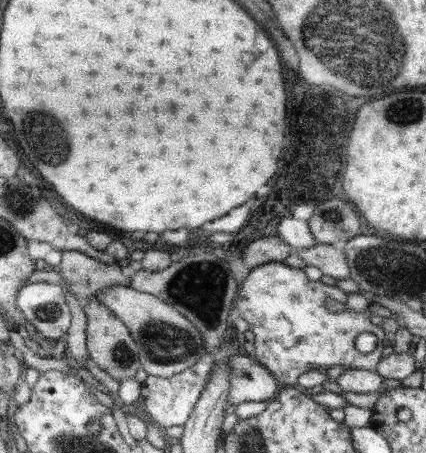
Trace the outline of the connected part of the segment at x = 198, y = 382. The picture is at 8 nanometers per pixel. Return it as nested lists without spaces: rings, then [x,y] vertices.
[[[205,353],[203,358],[194,366],[180,373],[168,376],[148,375],[146,380],[141,384],[141,396],[144,400],[144,407],[162,429],[168,427],[184,427],[191,418],[195,404],[199,401],[200,395],[207,387],[209,375],[212,367],[216,363],[216,355]]]

